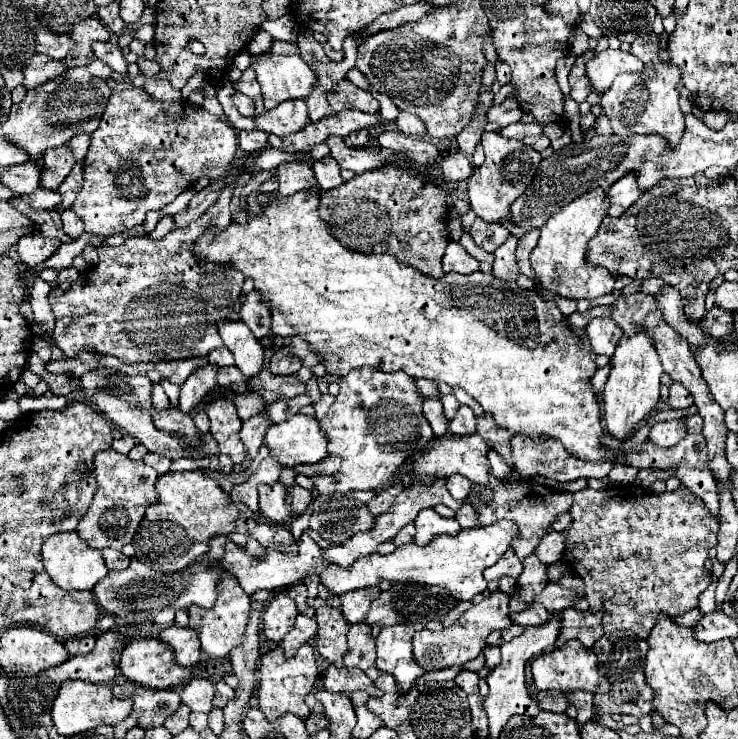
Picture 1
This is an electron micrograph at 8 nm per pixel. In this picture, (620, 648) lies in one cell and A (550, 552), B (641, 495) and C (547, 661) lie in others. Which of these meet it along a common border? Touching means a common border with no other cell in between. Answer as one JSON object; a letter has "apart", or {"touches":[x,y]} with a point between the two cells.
{"A":"apart","B":{"touches":[626,629]},"C":{"touches":[600,674]}}

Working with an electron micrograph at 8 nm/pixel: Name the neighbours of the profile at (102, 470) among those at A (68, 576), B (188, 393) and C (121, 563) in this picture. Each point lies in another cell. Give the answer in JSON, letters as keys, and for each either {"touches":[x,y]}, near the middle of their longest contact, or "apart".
{"A":{"touches":[86,541]},"B":"apart","C":{"touches":[111,548]}}

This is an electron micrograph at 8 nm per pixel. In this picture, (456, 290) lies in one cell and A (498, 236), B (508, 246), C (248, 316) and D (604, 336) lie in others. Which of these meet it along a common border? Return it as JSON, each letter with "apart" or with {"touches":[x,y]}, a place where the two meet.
{"A":"apart","B":{"touches":[501,279]},"C":{"touches":[269,308]},"D":{"touches":[589,344]}}

